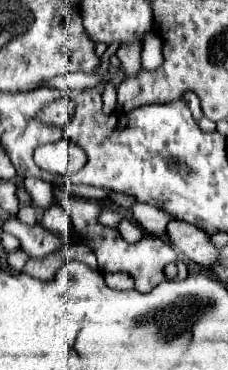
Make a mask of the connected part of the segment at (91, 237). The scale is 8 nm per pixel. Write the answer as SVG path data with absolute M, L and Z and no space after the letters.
M69 196L57 203L70 216L74 229L84 237L86 245L96 253L100 271L128 271L136 279L138 291L150 291L158 283L166 281L164 267L176 259L176 251L159 237L144 236L138 243L126 243L116 229L102 227L96 219L100 213L100 205L90 199Z

